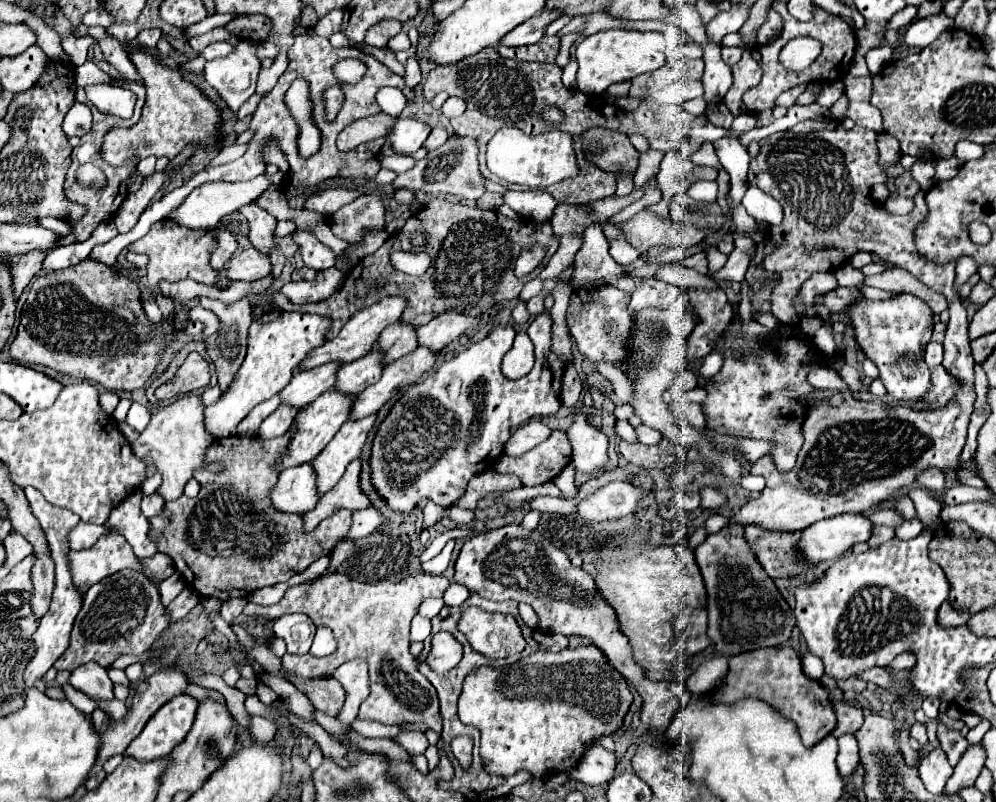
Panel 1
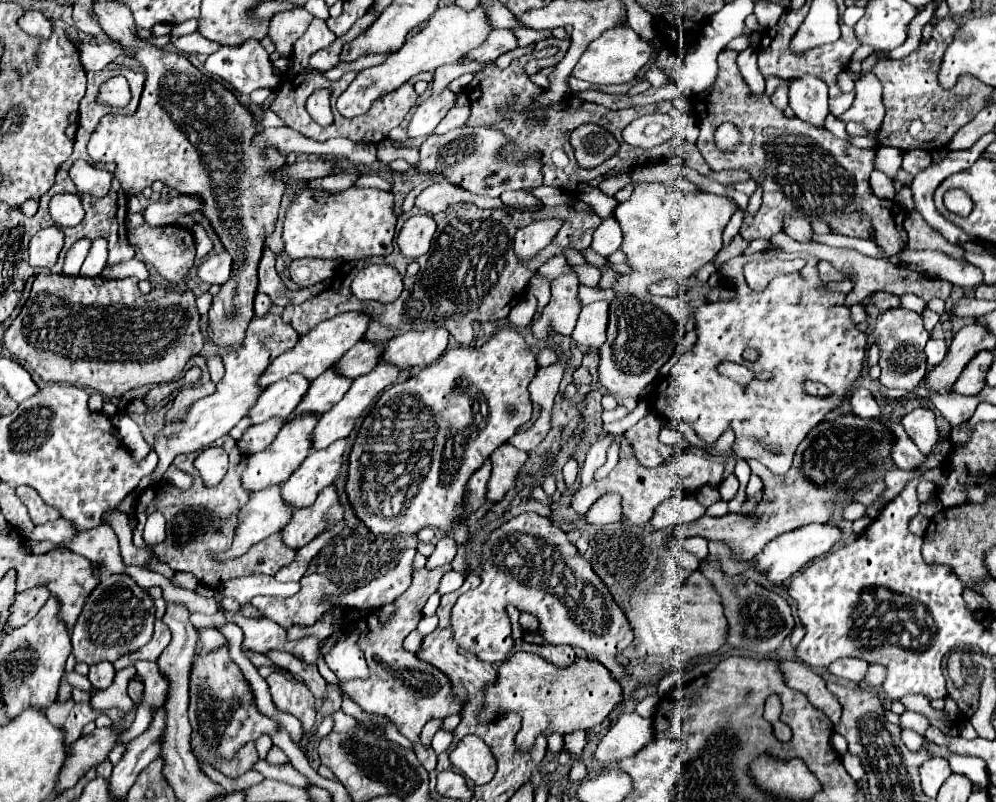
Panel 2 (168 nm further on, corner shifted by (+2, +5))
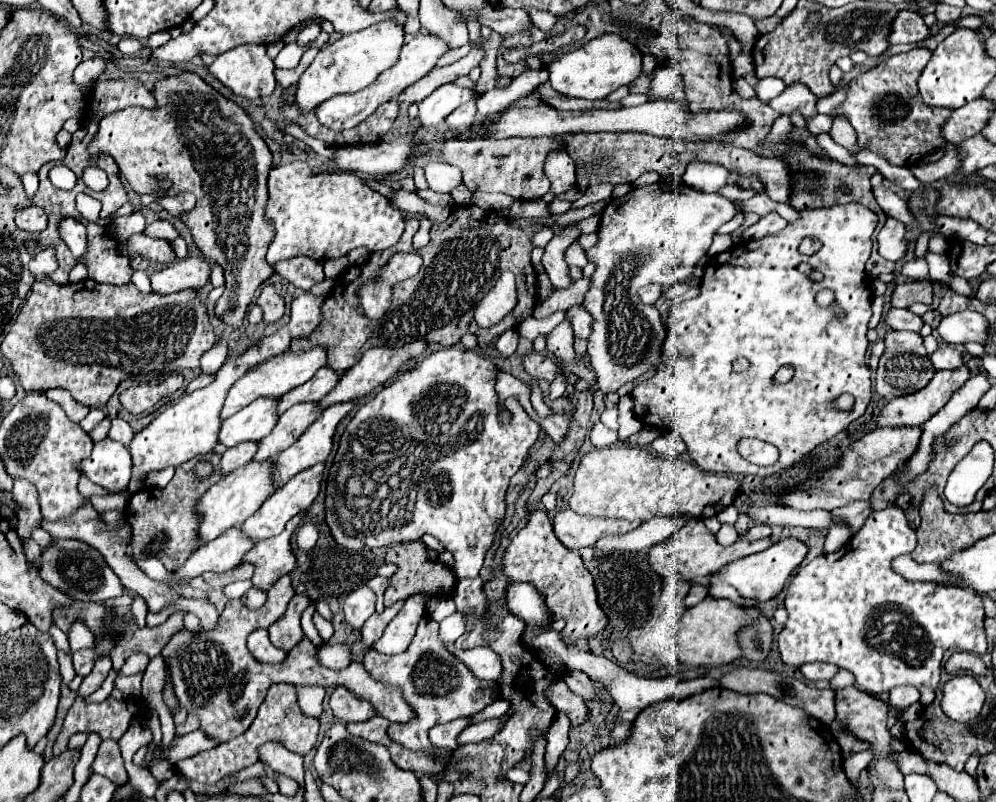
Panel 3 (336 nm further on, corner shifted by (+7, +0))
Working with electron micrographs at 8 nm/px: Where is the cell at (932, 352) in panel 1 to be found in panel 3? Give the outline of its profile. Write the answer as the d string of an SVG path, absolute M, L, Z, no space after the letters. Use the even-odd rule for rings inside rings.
M939 347L935 353L929 355L929 359L935 369L957 369L959 365L963 365L961 351L953 347Z

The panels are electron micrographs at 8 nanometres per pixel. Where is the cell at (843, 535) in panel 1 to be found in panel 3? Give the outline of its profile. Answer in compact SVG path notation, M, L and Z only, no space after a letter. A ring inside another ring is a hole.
M793 537L781 539L779 543L773 543L769 549L765 549L757 555L749 555L749 557L743 557L743 559L737 559L737 561L725 565L725 569L717 571L711 577L709 593L711 593L711 597L729 599L739 607L745 607L747 603L759 603L759 601L773 599L783 591L787 579L801 565L801 561L807 553L809 553L809 547L803 541L793 539Z

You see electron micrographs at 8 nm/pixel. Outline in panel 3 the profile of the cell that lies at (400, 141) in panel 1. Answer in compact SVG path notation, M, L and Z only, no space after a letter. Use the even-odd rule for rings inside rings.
M443 85L441 89L435 89L429 97L425 97L425 101L419 103L419 127L421 129L435 129L441 121L445 121L445 117L455 111L457 107L465 105L467 101L471 101L471 97L475 95L475 91L471 89L463 89L457 85Z

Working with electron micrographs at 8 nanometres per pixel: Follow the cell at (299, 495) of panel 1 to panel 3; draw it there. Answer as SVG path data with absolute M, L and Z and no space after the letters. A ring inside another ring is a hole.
M231 527L217 539L203 545L197 553L193 553L185 561L185 565L175 571L175 575L179 579L191 579L205 571L225 573L237 567L239 561L245 557L245 553L253 549L253 545L255 541L249 539L245 533L241 533L239 527Z

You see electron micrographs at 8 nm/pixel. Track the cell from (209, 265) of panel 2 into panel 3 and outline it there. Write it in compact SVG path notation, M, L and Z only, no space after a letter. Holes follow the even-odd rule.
M187 257L183 261L175 261L165 269L153 273L151 287L153 291L167 295L183 289L201 289L211 277L211 265L201 257Z

